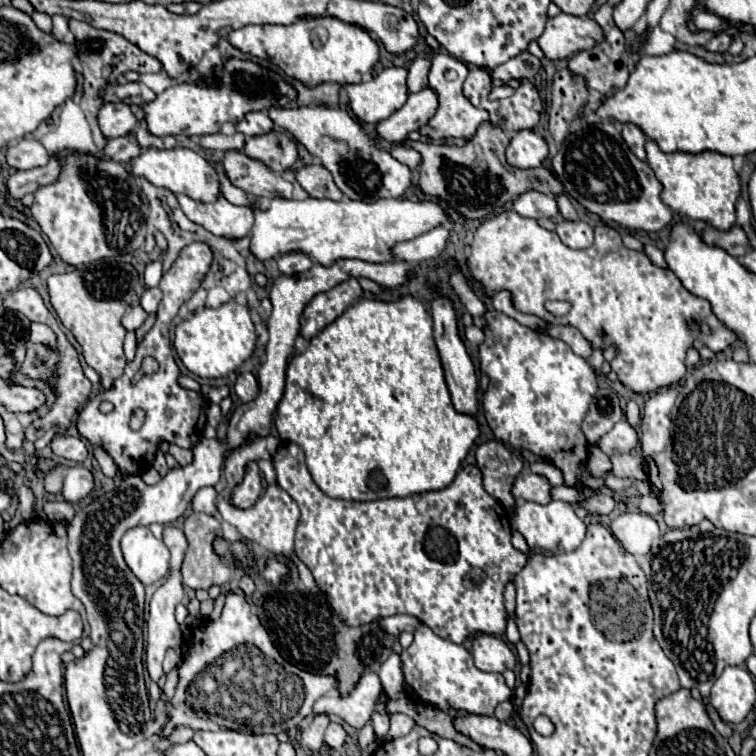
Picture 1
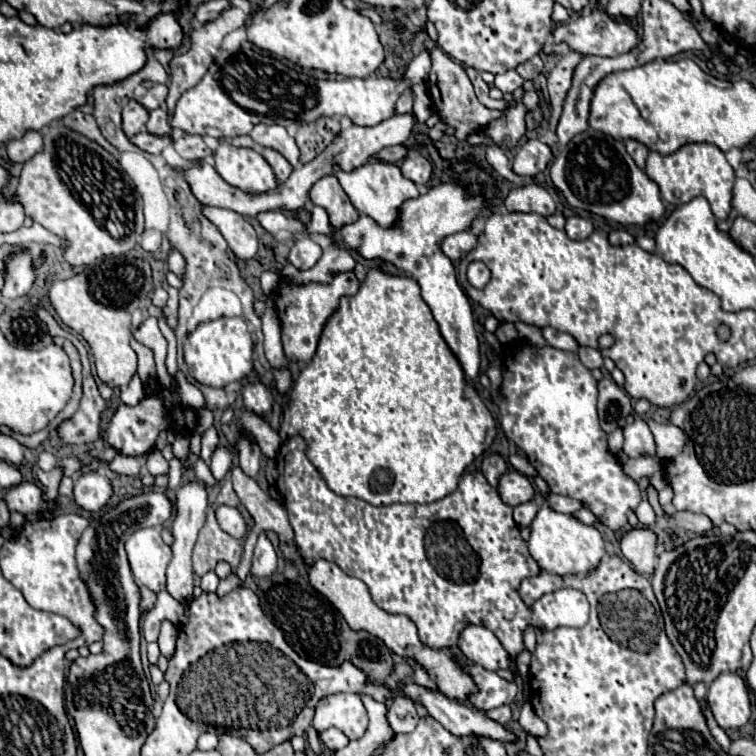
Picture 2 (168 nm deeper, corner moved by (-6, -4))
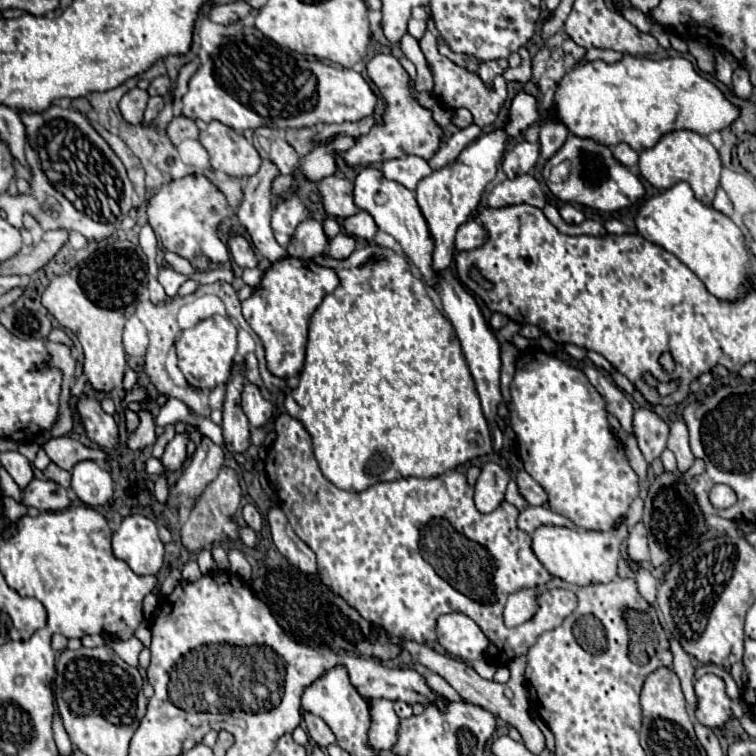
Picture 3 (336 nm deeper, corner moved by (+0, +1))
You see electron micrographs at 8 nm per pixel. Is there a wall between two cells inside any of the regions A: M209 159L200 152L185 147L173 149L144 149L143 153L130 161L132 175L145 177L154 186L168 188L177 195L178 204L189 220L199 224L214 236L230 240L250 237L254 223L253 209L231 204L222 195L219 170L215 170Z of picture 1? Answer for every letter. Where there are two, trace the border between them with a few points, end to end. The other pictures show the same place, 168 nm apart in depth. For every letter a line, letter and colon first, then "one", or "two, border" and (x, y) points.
A: two, border (177, 195), (183, 193), (193, 199), (206, 202), (211, 202), (221, 195)

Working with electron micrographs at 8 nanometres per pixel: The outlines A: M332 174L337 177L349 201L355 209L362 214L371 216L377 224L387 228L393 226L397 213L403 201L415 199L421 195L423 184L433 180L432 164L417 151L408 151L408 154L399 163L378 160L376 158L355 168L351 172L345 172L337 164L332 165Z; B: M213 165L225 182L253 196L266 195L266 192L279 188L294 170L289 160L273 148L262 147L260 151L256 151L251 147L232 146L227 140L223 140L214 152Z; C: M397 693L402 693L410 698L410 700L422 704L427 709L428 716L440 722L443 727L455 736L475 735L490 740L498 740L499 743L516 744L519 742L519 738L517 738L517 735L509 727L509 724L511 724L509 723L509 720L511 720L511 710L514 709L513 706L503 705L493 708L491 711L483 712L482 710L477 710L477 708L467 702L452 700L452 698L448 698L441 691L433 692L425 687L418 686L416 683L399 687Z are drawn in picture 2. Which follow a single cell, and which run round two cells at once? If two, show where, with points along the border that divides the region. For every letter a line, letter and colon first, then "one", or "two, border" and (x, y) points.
A: two, border (398, 163), (400, 171), (421, 188)
B: two, border (260, 151), (260, 155), (281, 182)
C: two, border (484, 712), (492, 719), (508, 726)

